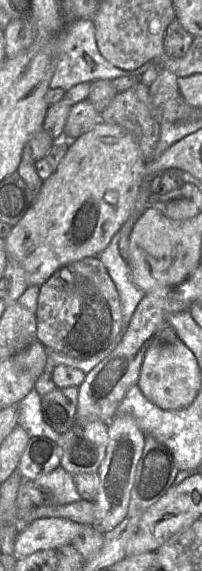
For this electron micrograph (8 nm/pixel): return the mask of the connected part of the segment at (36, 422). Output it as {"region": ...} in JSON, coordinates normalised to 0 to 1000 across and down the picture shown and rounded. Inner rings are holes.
{"region":[[[153,683],[89,708],[89,744],[129,753],[149,765],[208,764],[282,774],[297,760],[218,736],[203,715],[203,692]]]}

